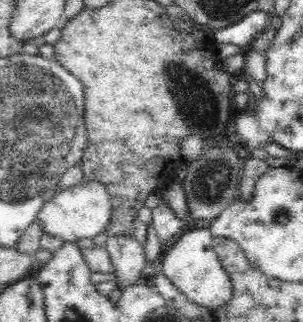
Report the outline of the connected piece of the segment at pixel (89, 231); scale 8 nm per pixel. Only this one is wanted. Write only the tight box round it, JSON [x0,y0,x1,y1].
[35,180,111,242]

